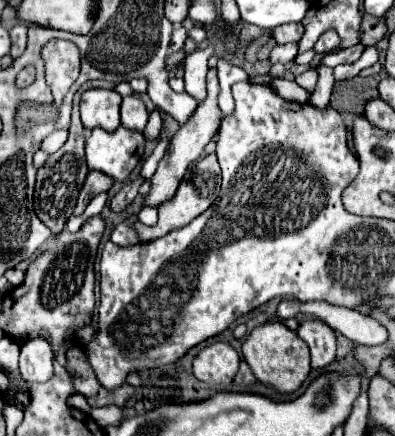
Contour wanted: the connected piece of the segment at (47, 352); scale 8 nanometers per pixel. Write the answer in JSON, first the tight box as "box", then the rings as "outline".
{"box":[20,338,54,382],"outline":[[[44,338],[28,340],[20,348],[20,374],[26,382],[48,382],[54,372],[54,352]]]}

